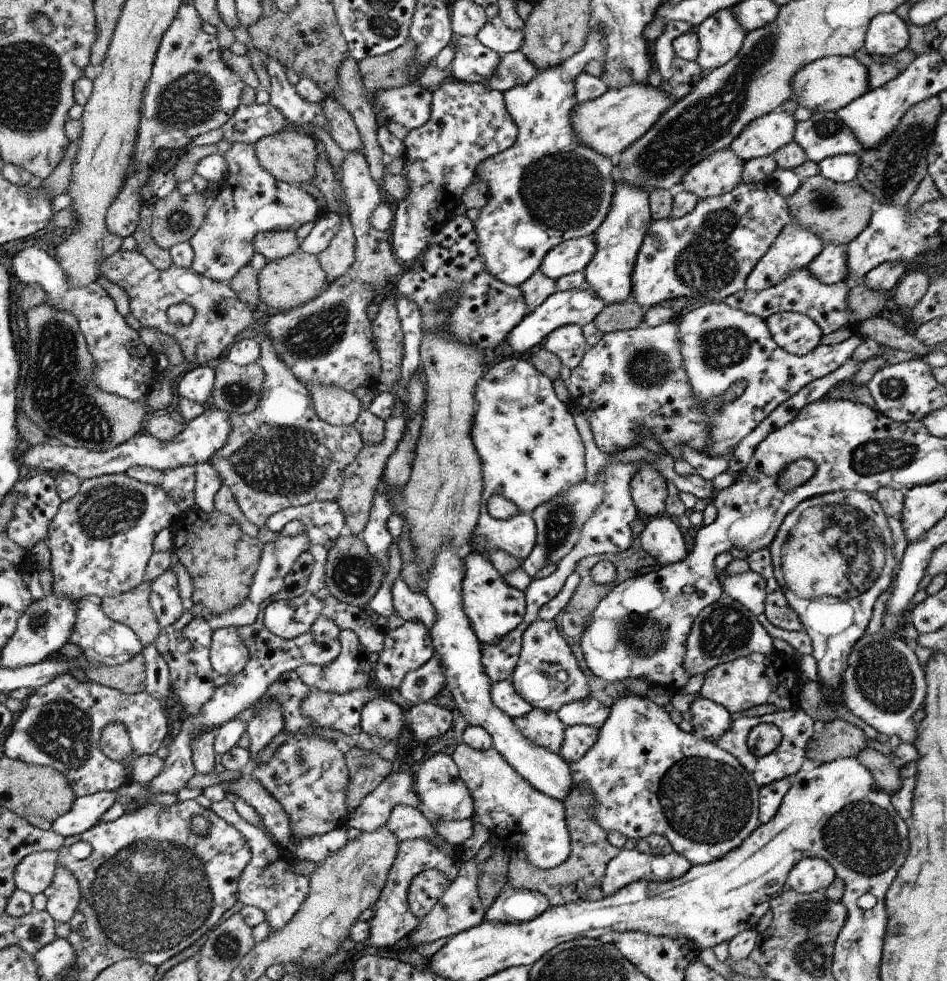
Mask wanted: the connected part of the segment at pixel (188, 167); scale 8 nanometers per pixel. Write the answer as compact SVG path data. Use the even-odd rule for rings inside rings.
M222 139L213 145L193 146L188 152L177 156L172 166L174 179L177 183L176 187L185 181L191 180L191 176L195 173L196 164L199 160L213 154L224 156L233 144L229 140Z

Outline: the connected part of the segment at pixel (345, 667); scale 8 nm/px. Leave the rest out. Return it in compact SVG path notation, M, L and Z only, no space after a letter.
M349 629L342 630L339 633L339 642L340 656L331 664L300 665L294 670L310 688L346 694L350 690L367 686L370 682L373 666L356 634Z

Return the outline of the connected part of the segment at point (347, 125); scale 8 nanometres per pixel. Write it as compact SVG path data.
M327 97L320 104L336 144L346 153L364 152L364 142L353 117L334 98Z

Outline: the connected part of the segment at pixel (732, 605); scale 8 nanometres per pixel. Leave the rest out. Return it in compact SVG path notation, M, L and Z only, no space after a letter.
M723 594L720 600L706 606L695 619L686 642L684 668L693 677L753 653L772 654L774 649L773 639L760 622L740 602Z

